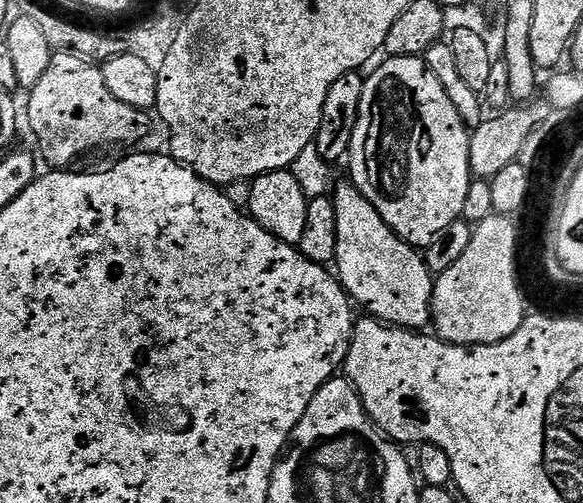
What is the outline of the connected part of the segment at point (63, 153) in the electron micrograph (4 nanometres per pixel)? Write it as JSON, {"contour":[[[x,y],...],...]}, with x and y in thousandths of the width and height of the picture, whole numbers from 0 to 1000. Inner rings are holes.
{"contour":[[[89,105],[84,137],[45,189],[46,250],[67,280],[65,304],[87,334],[115,334],[120,322],[168,290],[218,290],[252,266],[254,221],[221,215],[180,175],[180,151],[165,125],[130,107]]]}

